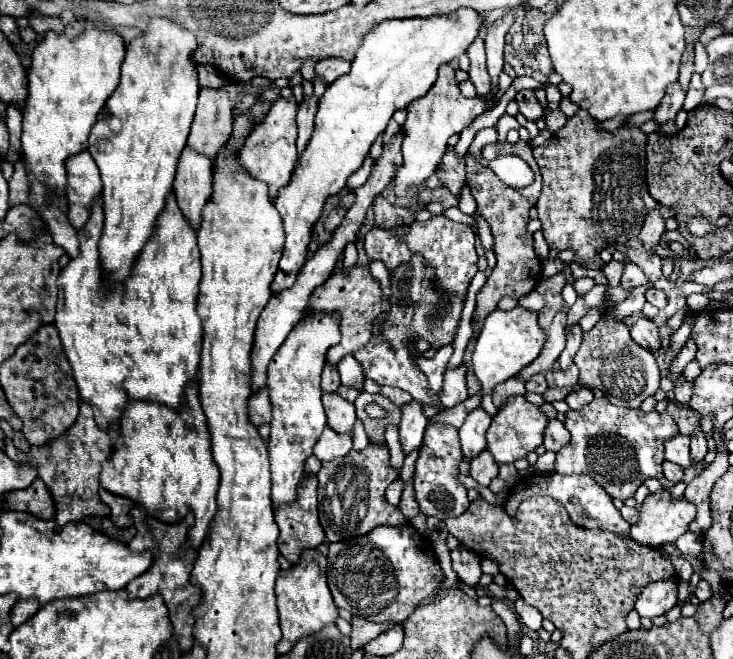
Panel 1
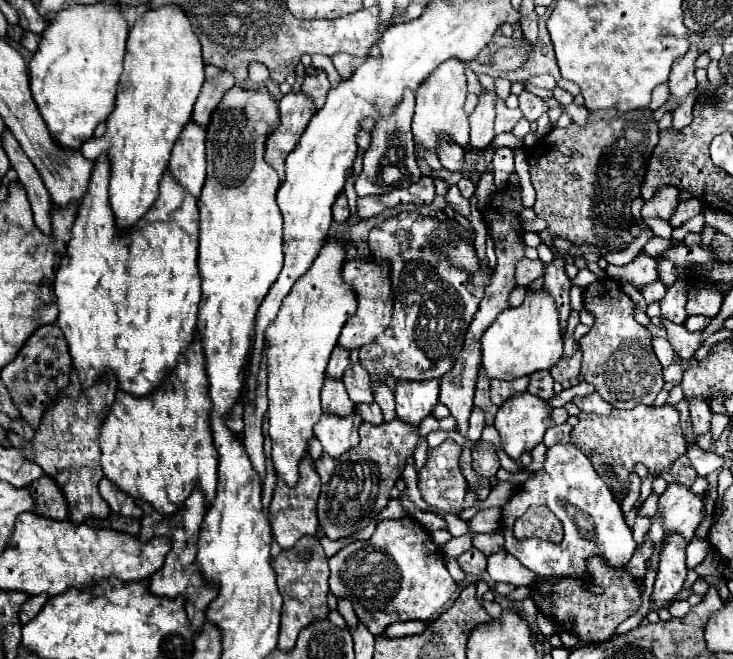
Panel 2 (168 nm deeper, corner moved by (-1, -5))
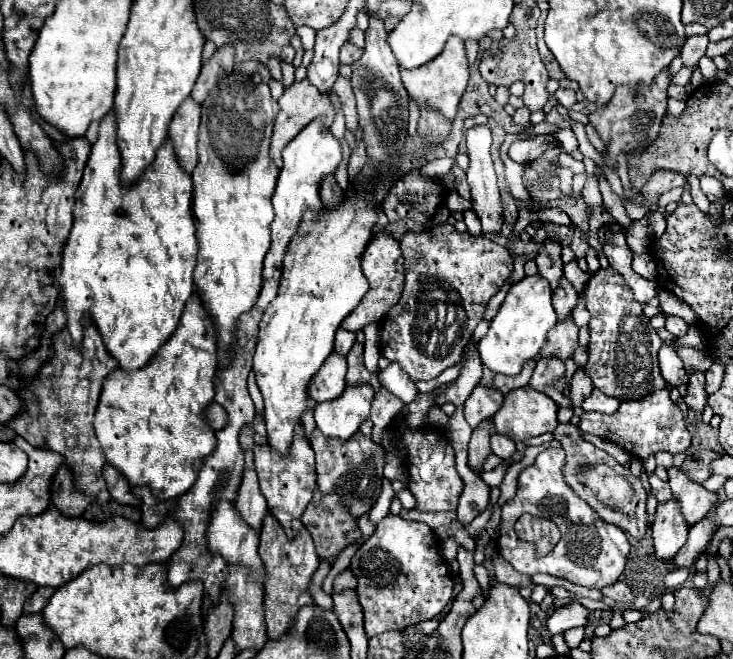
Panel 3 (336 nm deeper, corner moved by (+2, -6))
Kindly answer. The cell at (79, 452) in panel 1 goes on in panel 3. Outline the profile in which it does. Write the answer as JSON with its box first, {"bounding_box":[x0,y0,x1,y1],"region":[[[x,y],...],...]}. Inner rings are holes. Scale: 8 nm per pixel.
{"bounding_box":[7,319,119,505],"region":[[[89,319],[83,321],[83,327],[85,335],[81,349],[73,345],[67,329],[55,335],[55,357],[51,359],[51,363],[45,363],[41,367],[37,379],[29,385],[29,389],[21,391],[25,409],[19,417],[15,417],[15,421],[11,419],[7,427],[33,447],[59,453],[65,465],[75,475],[75,489],[95,497],[99,505],[107,505],[111,497],[101,475],[105,459],[101,455],[101,445],[93,431],[93,415],[97,411],[103,381],[119,367],[119,363],[107,353],[97,327]]]}

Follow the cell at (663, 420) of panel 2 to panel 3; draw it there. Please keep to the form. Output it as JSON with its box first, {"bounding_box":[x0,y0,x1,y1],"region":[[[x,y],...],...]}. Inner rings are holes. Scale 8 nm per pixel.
{"bounding_box":[579,391,691,461],"region":[[[655,391],[645,399],[633,403],[621,403],[621,407],[613,415],[603,413],[583,413],[579,421],[579,429],[583,433],[597,435],[603,441],[611,441],[631,457],[645,461],[657,451],[667,451],[671,455],[683,453],[691,445],[691,435],[685,427],[685,419],[681,409],[669,399],[669,391]]]}

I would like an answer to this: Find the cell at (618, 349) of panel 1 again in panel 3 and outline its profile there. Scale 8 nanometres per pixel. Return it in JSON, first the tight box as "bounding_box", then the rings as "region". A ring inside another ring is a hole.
{"bounding_box":[585,267,673,401],"region":[[[613,267],[599,269],[591,275],[585,287],[585,307],[591,313],[591,339],[587,345],[589,361],[585,373],[601,393],[615,397],[617,401],[633,401],[659,389],[673,389],[659,371],[657,351],[663,341],[643,315],[643,305],[635,301],[633,291]]]}

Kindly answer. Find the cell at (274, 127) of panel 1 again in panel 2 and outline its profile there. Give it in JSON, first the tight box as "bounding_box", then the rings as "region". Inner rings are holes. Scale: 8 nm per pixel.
{"bounding_box":[266,92,316,178],"region":[[[290,92],[280,100],[280,126],[266,142],[266,162],[284,178],[284,160],[296,148],[308,120],[316,114],[316,106],[304,92]]]}

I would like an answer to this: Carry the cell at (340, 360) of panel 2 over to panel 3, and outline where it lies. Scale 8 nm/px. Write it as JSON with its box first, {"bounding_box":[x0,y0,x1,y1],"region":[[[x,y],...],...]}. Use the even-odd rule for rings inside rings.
{"bounding_box":[335,329,355,357],"region":[[[339,329],[337,335],[335,335],[335,353],[345,357],[349,353],[349,349],[353,347],[353,343],[355,343],[355,333]]]}

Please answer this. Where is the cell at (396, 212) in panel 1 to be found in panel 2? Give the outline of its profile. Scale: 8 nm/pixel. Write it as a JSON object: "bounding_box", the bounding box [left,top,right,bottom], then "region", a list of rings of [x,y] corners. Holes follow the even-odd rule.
{"bounding_box":[360,212,492,380],"region":[[[400,212],[370,230],[370,252],[378,262],[390,262],[394,292],[394,310],[388,328],[376,336],[376,342],[360,348],[360,364],[368,370],[372,380],[384,380],[386,372],[396,380],[430,380],[436,378],[436,374],[446,374],[462,350],[464,334],[484,298],[492,268],[488,260],[478,260],[480,270],[476,270],[476,274],[456,270],[448,258],[440,258],[440,254],[430,248],[434,236],[464,238],[454,232],[450,224],[418,212]]]}

